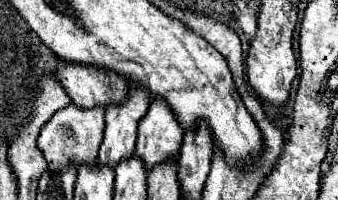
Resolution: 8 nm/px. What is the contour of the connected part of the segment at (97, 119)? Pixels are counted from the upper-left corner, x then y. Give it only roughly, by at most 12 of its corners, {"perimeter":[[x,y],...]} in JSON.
{"perimeter":[[66,105],[42,127],[50,171],[94,163],[104,109]]}

